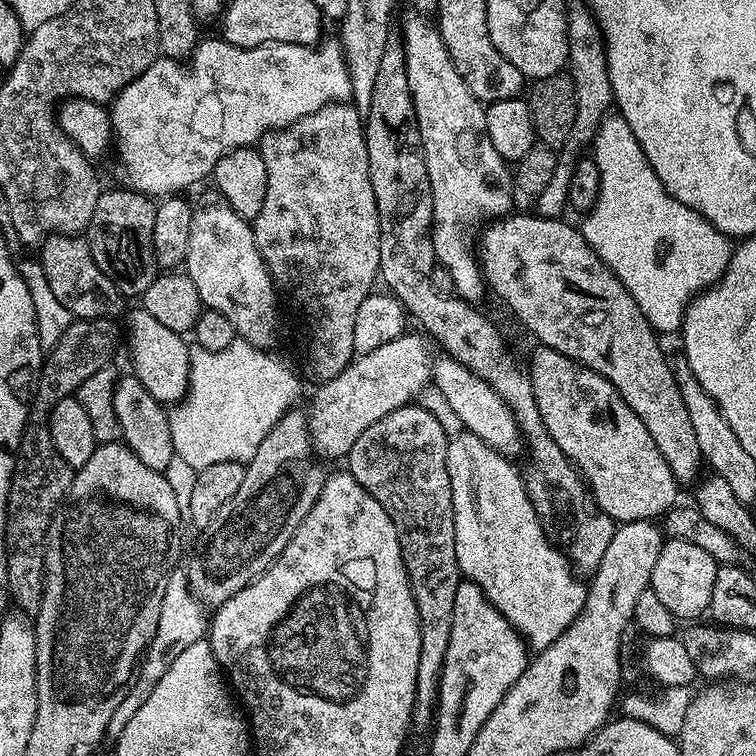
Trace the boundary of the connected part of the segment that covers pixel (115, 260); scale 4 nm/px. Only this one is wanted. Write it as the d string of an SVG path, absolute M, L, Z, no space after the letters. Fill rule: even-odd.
M127 187L101 191L94 216L86 231L88 245L92 248L94 262L116 283L116 288L125 297L143 297L146 286L158 275L156 251L154 250L153 197L129 190Z

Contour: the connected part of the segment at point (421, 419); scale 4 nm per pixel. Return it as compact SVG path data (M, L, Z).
M419 403L404 404L395 408L386 418L378 418L374 426L366 426L354 442L346 457L347 471L368 491L374 499L390 514L398 542L402 550L402 562L414 594L414 602L420 615L421 646L418 650L418 678L414 690L412 707L412 728L431 729L434 713L440 694L440 673L444 671L446 646L450 646L450 626L454 610L454 594L458 594L461 582L460 567L454 554L454 502L450 490L448 473L448 441L446 430L438 423L438 418L430 410L421 408Z

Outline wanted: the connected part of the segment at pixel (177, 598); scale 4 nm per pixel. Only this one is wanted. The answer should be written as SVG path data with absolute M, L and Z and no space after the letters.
M180 570L173 572L170 582L166 586L166 594L162 594L162 614L158 614L158 630L152 635L152 640L141 659L136 679L132 681L126 698L122 698L118 710L114 710L114 715L110 717L110 726L107 731L109 737L120 737L122 730L126 730L126 722L130 722L130 718L134 718L134 714L138 714L142 702L146 702L146 698L150 698L150 690L154 690L154 686L158 686L158 678L162 678L162 674L166 674L166 670L170 670L170 662L174 662L174 658L178 658L178 654L182 654L182 650L194 646L194 642L205 639L209 627L210 620L206 615L205 605L201 604L200 599L188 587L187 575Z

